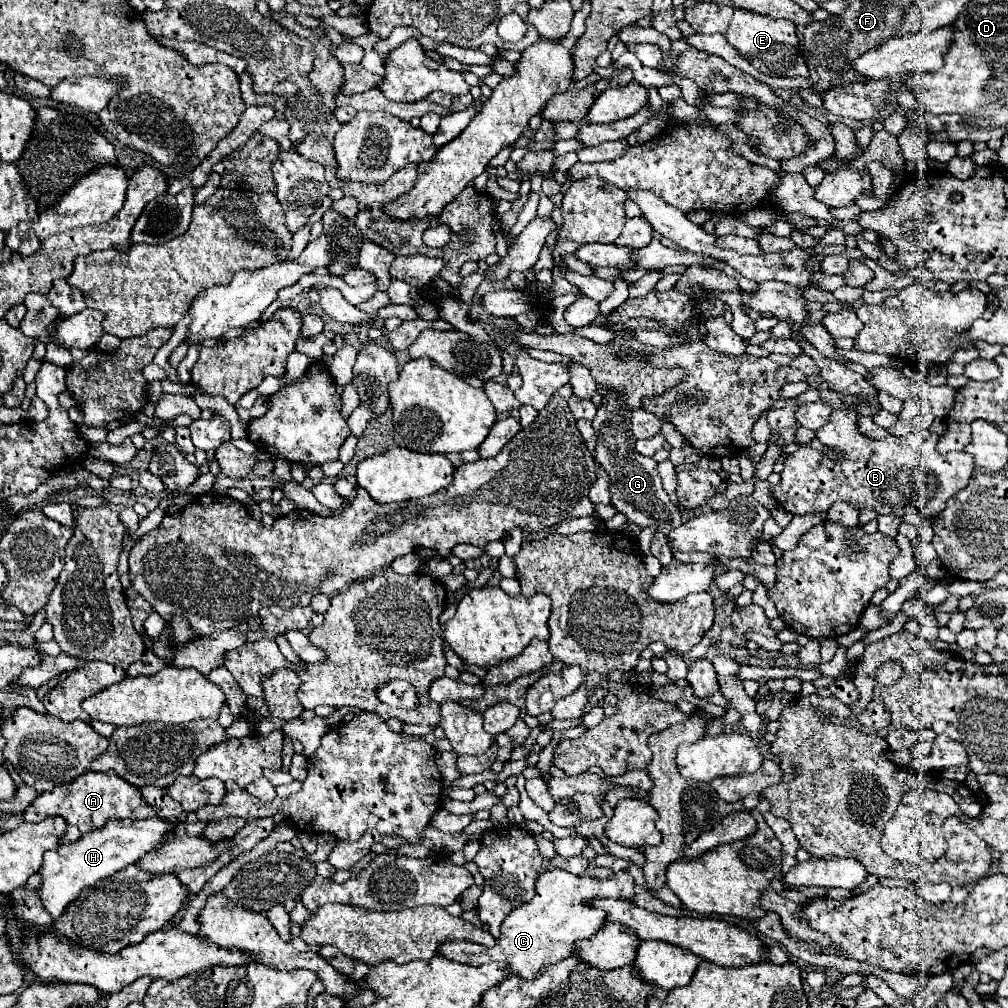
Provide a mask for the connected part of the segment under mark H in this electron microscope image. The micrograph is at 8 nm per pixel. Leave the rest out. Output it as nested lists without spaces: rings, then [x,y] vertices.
[[[149,818],[149,820],[109,820],[105,828],[97,828],[93,832],[87,832],[81,836],[81,840],[71,844],[61,844],[57,850],[45,852],[43,864],[39,868],[41,886],[37,888],[37,894],[45,906],[45,910],[51,914],[51,918],[59,918],[63,910],[73,902],[79,892],[87,886],[93,886],[97,880],[111,876],[117,870],[123,870],[127,864],[137,862],[141,856],[145,856],[153,846],[159,844],[161,834],[171,830],[173,824],[165,822],[161,818]]]

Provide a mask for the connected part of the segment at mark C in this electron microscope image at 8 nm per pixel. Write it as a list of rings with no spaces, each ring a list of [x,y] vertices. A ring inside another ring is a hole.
[[[549,870],[541,872],[535,884],[535,896],[527,904],[515,908],[501,926],[501,936],[493,948],[479,946],[475,942],[447,942],[439,948],[439,952],[455,962],[463,964],[481,964],[481,962],[505,962],[513,974],[521,978],[533,978],[539,974],[539,968],[547,964],[555,964],[563,958],[575,954],[577,942],[593,936],[605,924],[605,912],[601,908],[589,906],[595,898],[619,898],[619,900],[633,900],[635,896],[635,882],[627,870],[613,874],[611,878],[597,880],[589,874],[569,874],[565,870]]]

